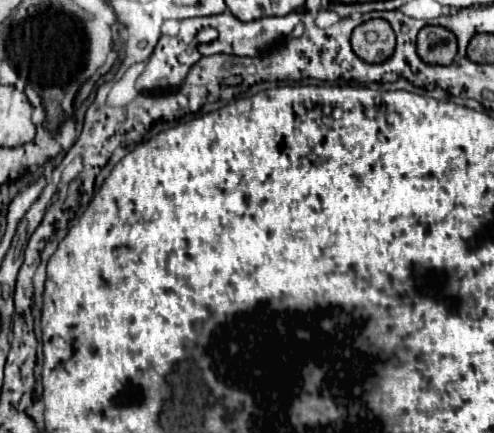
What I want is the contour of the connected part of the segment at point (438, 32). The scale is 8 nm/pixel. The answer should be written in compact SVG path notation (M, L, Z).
M424 26L418 34L418 56L426 64L452 64L456 56L456 38L442 26Z

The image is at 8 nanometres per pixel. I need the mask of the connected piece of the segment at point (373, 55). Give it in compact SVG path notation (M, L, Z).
M368 20L352 32L354 54L368 64L386 62L396 48L396 36L386 20Z

